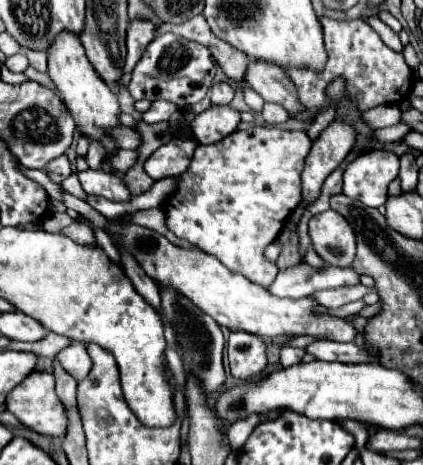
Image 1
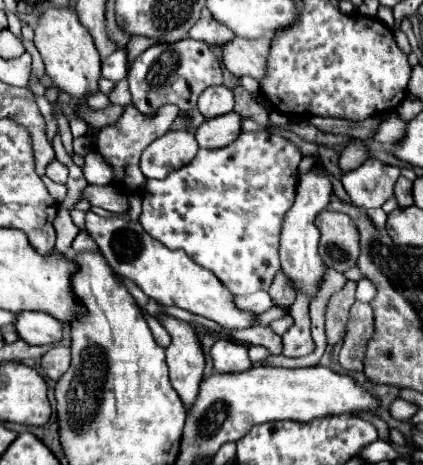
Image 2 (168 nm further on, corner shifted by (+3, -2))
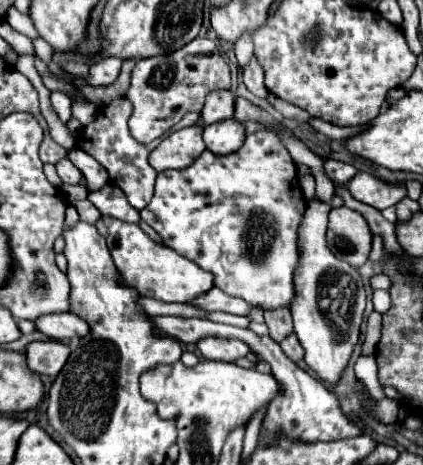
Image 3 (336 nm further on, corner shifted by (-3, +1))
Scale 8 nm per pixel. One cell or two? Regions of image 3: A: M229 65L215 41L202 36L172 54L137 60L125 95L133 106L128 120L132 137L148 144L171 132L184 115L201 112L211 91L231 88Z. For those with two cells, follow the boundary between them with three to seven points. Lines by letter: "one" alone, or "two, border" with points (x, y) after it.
A: one

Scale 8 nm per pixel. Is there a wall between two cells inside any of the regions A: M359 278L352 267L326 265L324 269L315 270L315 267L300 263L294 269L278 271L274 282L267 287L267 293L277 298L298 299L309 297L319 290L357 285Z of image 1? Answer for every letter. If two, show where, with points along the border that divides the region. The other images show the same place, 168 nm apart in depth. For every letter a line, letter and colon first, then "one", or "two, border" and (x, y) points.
A: one

